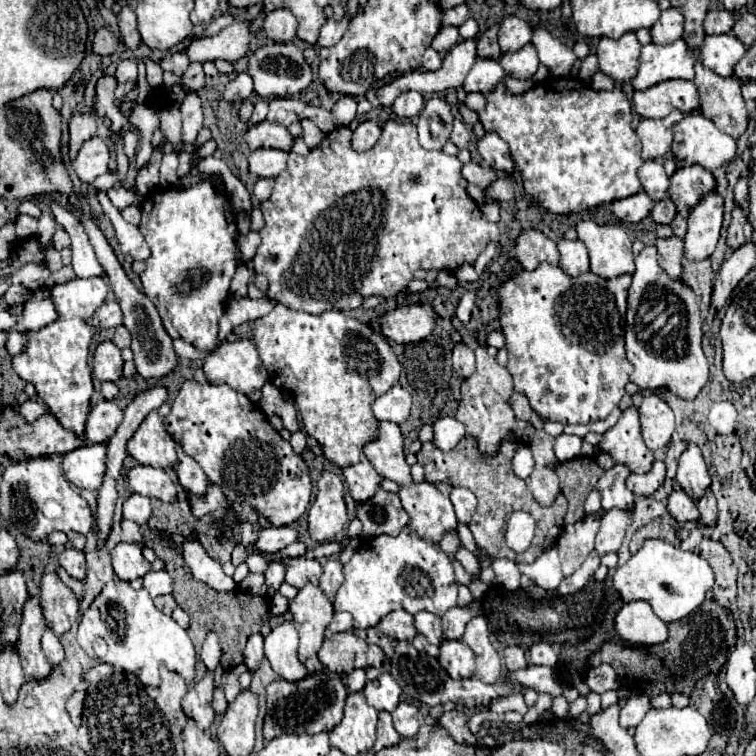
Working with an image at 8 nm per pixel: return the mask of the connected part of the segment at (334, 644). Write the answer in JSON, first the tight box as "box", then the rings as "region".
{"box":[318,632,385,676],"region":[[[342,632],[324,640],[318,658],[330,672],[346,676],[355,669],[379,668],[385,655],[377,645],[367,643],[352,632]]]}

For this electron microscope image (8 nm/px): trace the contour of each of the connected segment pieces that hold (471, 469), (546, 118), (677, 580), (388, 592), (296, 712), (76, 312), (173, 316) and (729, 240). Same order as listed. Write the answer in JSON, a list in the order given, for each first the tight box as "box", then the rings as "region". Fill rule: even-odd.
[{"box":[416,436,568,564],"region":[[[464,436],[460,440],[460,444],[450,450],[450,452],[442,452],[438,450],[432,442],[426,442],[422,446],[422,450],[416,454],[418,456],[418,462],[424,466],[426,474],[424,478],[432,484],[438,484],[438,482],[446,482],[450,486],[464,486],[464,488],[470,488],[476,498],[478,498],[478,512],[474,516],[474,520],[470,522],[470,530],[476,538],[476,544],[494,560],[494,558],[508,558],[508,560],[514,560],[514,562],[526,562],[526,564],[532,564],[544,550],[552,548],[562,532],[562,524],[564,524],[564,514],[566,514],[566,508],[568,508],[568,502],[564,498],[564,494],[558,494],[556,502],[548,508],[540,506],[530,490],[526,488],[524,480],[518,478],[512,470],[512,456],[514,452],[518,450],[518,444],[512,442],[512,440],[504,440],[502,446],[500,446],[500,454],[496,458],[484,458],[484,454],[478,452],[478,446],[476,446],[476,440],[472,436]],[[516,510],[524,510],[528,512],[538,528],[536,528],[536,538],[532,540],[532,546],[518,554],[518,552],[512,552],[508,546],[506,546],[506,540],[504,540],[504,532],[506,532],[506,522],[510,518],[512,512]]]},{"box":[480,78,644,212],"region":[[[546,78],[518,96],[506,94],[504,84],[500,84],[492,94],[486,94],[486,102],[486,108],[480,112],[484,130],[494,130],[508,142],[516,168],[522,174],[524,190],[548,212],[582,212],[606,202],[634,196],[642,190],[638,180],[638,168],[644,164],[640,156],[640,140],[630,126],[632,106],[620,86],[612,92],[596,92],[578,78]]]},{"box":[614,540,714,624],"region":[[[646,540],[644,546],[624,566],[616,568],[616,572],[614,572],[614,588],[620,592],[622,600],[624,602],[646,600],[652,606],[654,614],[658,618],[662,618],[666,624],[682,620],[690,612],[694,612],[704,602],[704,598],[712,590],[712,586],[714,586],[714,570],[706,558],[700,558],[694,552],[684,552],[682,548],[668,544],[664,540]]]},{"box":[334,526,458,630],"region":[[[408,526],[398,536],[368,538],[354,552],[352,560],[344,564],[344,582],[336,592],[334,610],[350,612],[354,628],[366,630],[378,626],[378,622],[392,610],[406,610],[418,614],[428,610],[442,616],[458,602],[458,582],[454,578],[452,560],[442,552],[438,544],[418,538]]]},{"box":[264,672,348,740],"region":[[[314,672],[312,678],[304,682],[272,682],[268,692],[268,714],[264,718],[264,738],[272,740],[284,734],[316,734],[332,730],[344,712],[344,700],[348,690],[338,676],[328,676],[324,672]]]},{"box":[12,278,108,436],"region":[[[74,278],[70,282],[52,286],[50,298],[58,318],[40,330],[26,332],[24,350],[12,358],[14,372],[24,382],[34,384],[38,396],[48,404],[50,412],[64,428],[74,430],[80,436],[84,434],[86,418],[90,414],[90,398],[94,392],[92,372],[88,368],[88,352],[98,328],[88,320],[106,302],[106,294],[108,286],[102,278]]]},{"box":[140,184,238,350],"region":[[[196,184],[188,190],[158,190],[156,194],[148,194],[142,204],[140,232],[152,250],[152,256],[146,260],[146,272],[140,276],[142,286],[146,296],[158,308],[166,332],[174,340],[180,338],[202,350],[214,350],[218,320],[230,298],[230,282],[238,266],[234,244],[238,230],[230,200],[216,192],[212,184]]]},{"box":[726,206,746,250],"region":[[[736,206],[734,212],[732,212],[732,222],[728,226],[728,236],[726,236],[726,246],[730,250],[736,250],[742,244],[746,244],[746,238],[744,238],[744,222],[746,222],[746,214]]]}]

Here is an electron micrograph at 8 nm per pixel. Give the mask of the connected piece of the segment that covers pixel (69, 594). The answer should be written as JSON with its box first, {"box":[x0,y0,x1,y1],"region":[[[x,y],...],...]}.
{"box":[42,572,80,636],"region":[[[56,572],[42,576],[42,610],[46,626],[54,630],[54,634],[62,636],[72,628],[80,614],[80,600],[76,594],[58,578]]]}

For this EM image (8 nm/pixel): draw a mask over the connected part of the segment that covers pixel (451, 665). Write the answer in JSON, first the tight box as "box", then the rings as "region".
{"box":[438,640,476,680],"region":[[[446,640],[440,646],[438,662],[454,680],[472,678],[476,670],[476,654],[462,640]]]}

